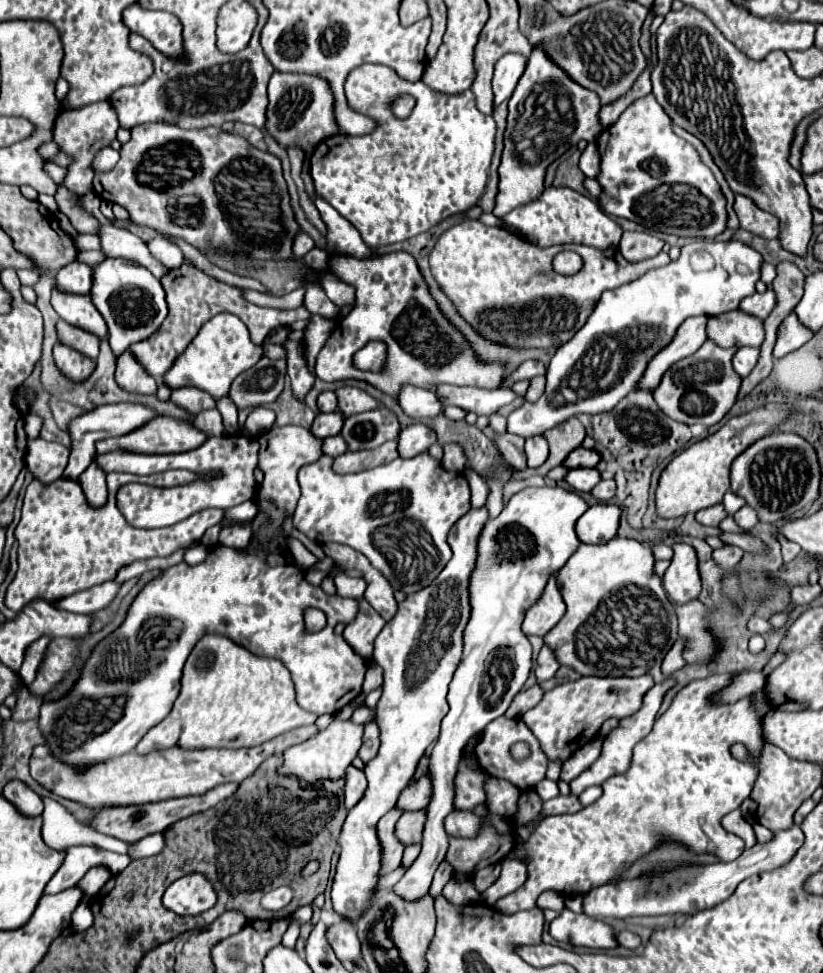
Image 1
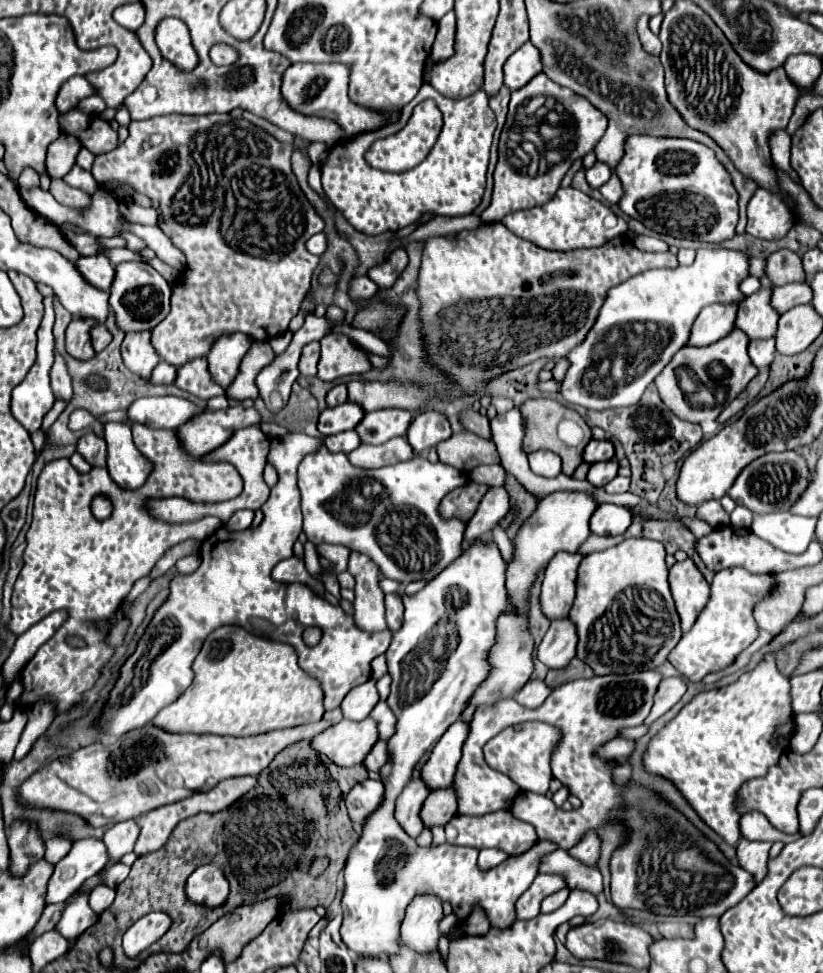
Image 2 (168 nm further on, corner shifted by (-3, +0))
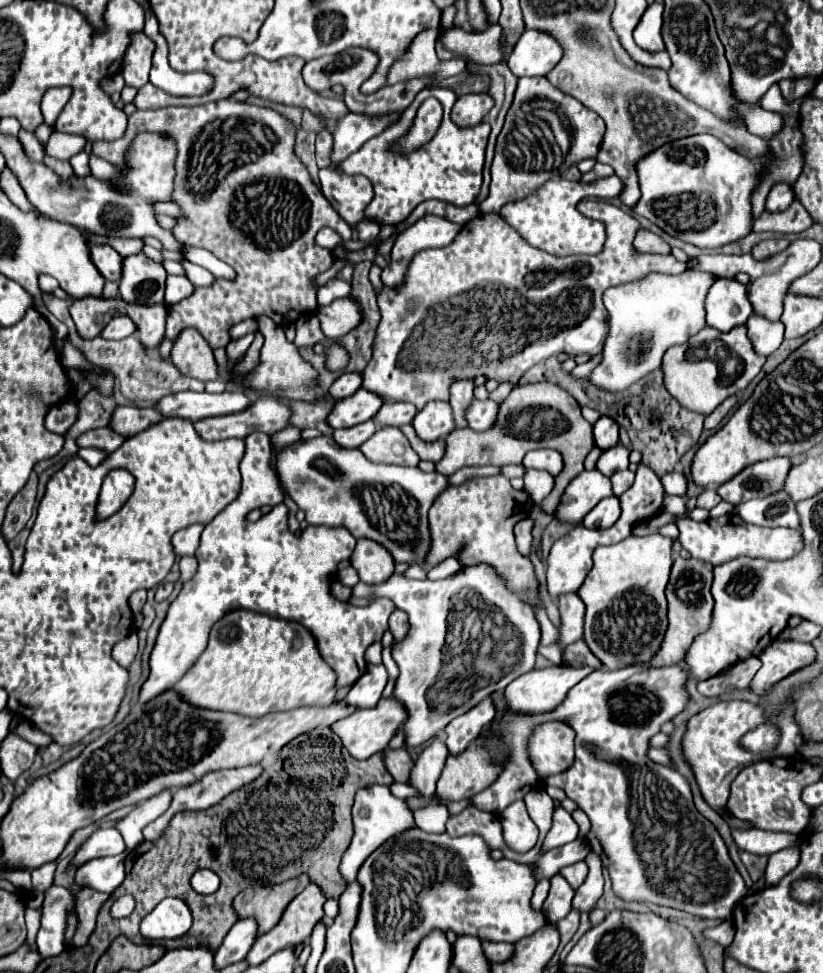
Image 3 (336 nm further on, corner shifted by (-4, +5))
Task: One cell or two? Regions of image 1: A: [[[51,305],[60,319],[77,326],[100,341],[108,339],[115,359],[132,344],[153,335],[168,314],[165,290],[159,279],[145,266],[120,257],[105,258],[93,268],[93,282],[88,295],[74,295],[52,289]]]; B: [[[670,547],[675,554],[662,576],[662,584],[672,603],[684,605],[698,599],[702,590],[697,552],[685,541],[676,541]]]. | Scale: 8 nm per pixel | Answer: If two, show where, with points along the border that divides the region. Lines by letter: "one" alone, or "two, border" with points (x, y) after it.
A: two, border (88, 294), (94, 307), (104, 319), (108, 338)
B: one

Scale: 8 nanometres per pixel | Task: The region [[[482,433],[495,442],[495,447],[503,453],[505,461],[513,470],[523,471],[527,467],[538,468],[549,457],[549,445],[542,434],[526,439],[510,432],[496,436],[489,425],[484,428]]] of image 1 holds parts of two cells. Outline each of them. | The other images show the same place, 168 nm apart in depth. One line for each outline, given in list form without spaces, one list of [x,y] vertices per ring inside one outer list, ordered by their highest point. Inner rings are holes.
[[[489,425],[484,428],[482,433],[495,442],[495,447],[503,453],[505,461],[508,462],[513,470],[523,471],[527,469],[526,452],[524,452],[524,438],[522,438],[522,436],[511,434],[510,432],[496,436]]]
[[[535,435],[524,439],[524,452],[528,468],[538,468],[549,457],[549,445],[544,435]]]

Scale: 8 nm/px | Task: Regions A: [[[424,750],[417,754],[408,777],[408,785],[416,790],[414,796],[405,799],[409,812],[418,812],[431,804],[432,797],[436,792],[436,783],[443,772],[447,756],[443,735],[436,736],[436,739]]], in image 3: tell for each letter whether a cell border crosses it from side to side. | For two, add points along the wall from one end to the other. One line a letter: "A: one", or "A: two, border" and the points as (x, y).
A: one

